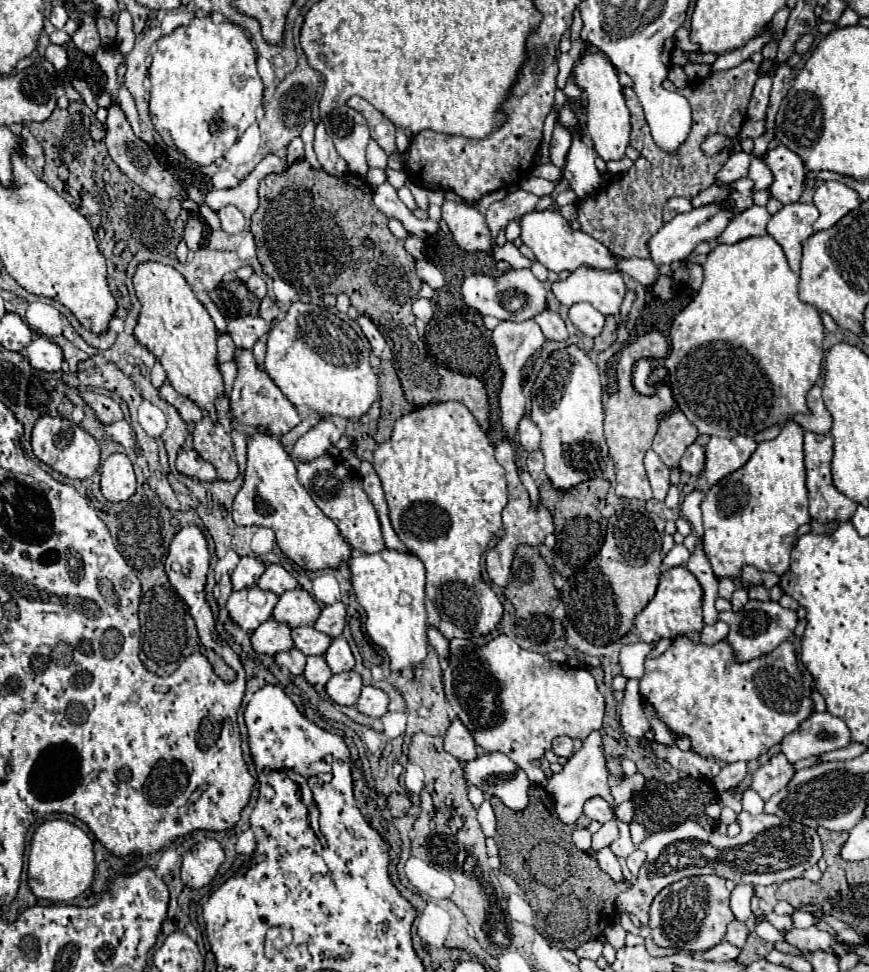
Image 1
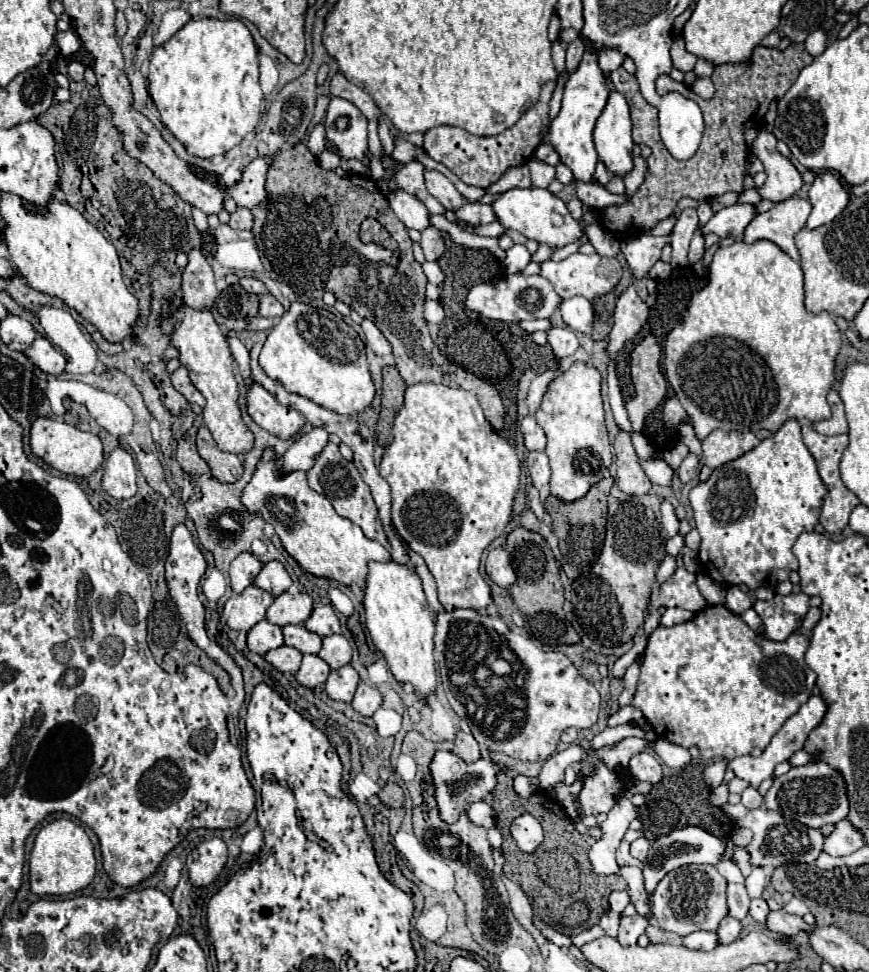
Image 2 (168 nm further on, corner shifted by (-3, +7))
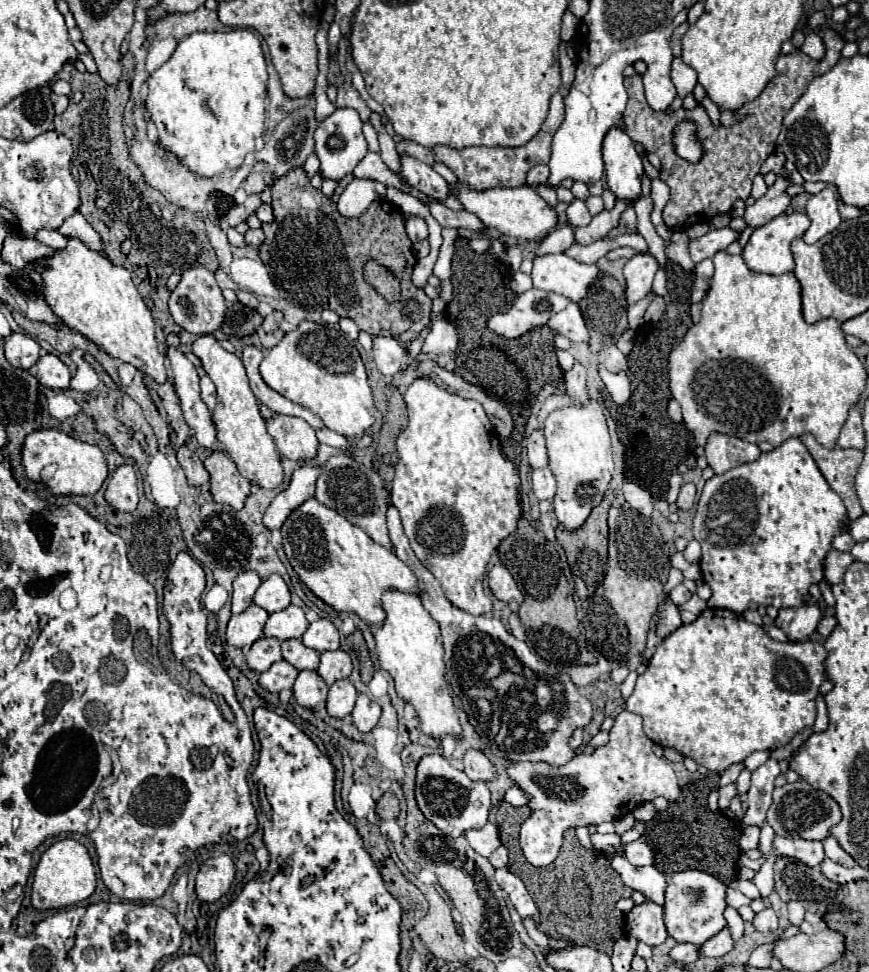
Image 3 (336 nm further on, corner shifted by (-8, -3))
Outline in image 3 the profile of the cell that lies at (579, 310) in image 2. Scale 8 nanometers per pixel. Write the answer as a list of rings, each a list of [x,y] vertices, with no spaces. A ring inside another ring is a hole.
[[[569,303],[563,311],[555,313],[555,315],[547,321],[547,325],[549,325],[555,333],[567,337],[569,341],[581,343],[581,341],[587,341],[587,339],[589,339],[589,331],[587,331],[587,327],[585,327],[585,321],[583,321],[583,315],[581,315],[577,303]]]

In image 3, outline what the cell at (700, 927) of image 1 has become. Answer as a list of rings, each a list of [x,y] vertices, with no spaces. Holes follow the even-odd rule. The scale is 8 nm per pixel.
[[[689,869],[689,871],[675,873],[665,891],[663,909],[665,909],[667,933],[677,943],[685,941],[685,943],[693,943],[693,945],[703,945],[707,939],[717,935],[727,925],[727,921],[723,919],[723,911],[727,907],[725,889],[727,887],[717,877],[713,877],[705,871]]]

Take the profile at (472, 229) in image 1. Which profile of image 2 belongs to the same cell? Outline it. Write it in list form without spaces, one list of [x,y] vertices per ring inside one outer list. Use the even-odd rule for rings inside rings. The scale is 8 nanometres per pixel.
[[[426,171],[426,187],[450,211],[458,211],[466,203],[456,187],[438,171]]]

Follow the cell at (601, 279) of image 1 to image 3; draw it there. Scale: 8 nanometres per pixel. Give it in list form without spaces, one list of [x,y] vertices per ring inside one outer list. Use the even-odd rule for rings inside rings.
[[[549,253],[535,257],[535,265],[531,271],[533,287],[543,291],[553,291],[569,297],[573,303],[587,295],[587,287],[595,283],[599,275],[597,265],[583,265],[565,253]]]

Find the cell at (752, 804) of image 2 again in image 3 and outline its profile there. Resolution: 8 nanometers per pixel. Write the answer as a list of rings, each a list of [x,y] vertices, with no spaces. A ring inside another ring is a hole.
[[[749,826],[744,829],[739,846],[741,850],[750,850],[758,847],[760,838],[760,828],[757,826]]]

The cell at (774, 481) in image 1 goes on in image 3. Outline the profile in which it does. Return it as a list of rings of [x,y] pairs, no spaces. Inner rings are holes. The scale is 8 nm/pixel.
[[[791,437],[773,451],[761,453],[753,463],[739,465],[723,475],[713,475],[703,487],[693,519],[693,537],[703,549],[701,575],[713,591],[707,607],[729,609],[737,615],[759,605],[773,605],[775,609],[801,607],[809,587],[823,581],[823,561],[831,551],[833,539],[847,531],[847,523],[845,503],[831,491],[799,437]]]

